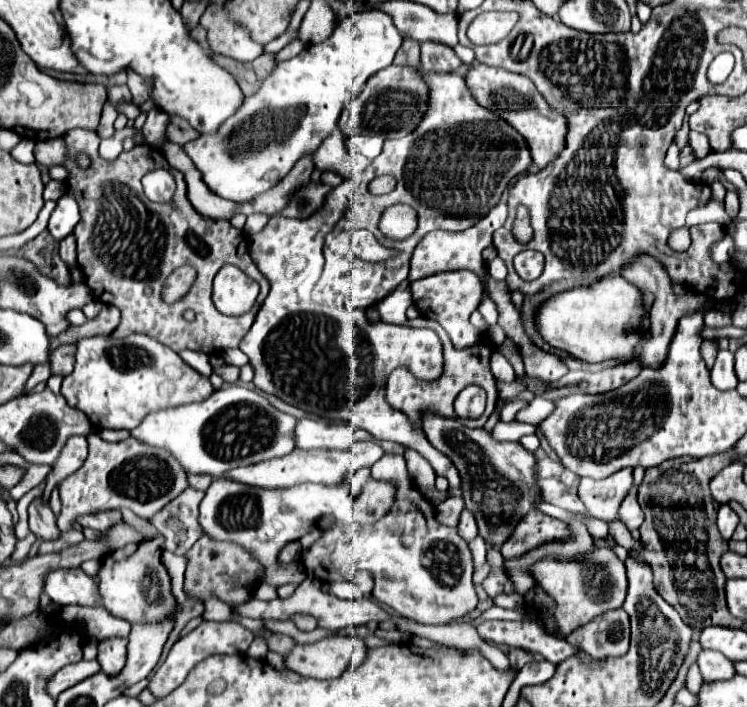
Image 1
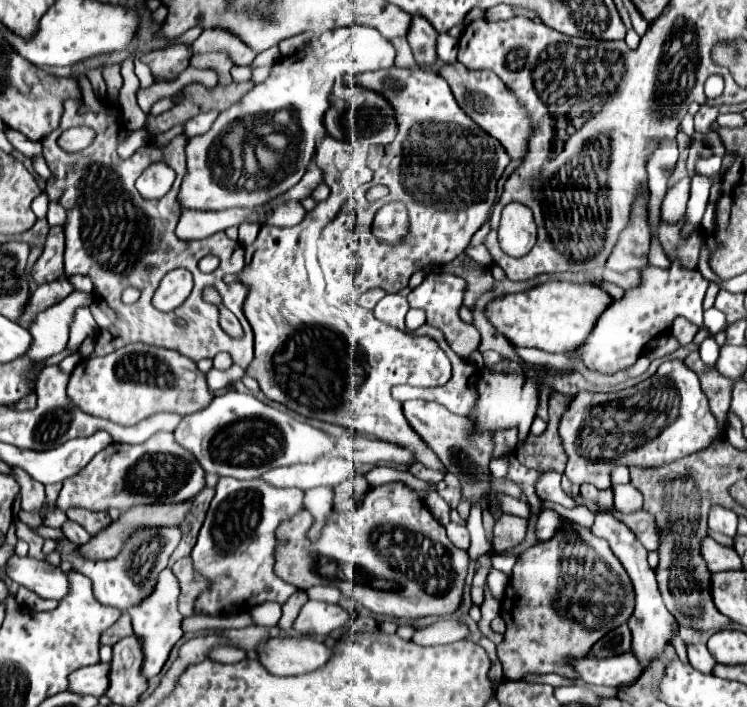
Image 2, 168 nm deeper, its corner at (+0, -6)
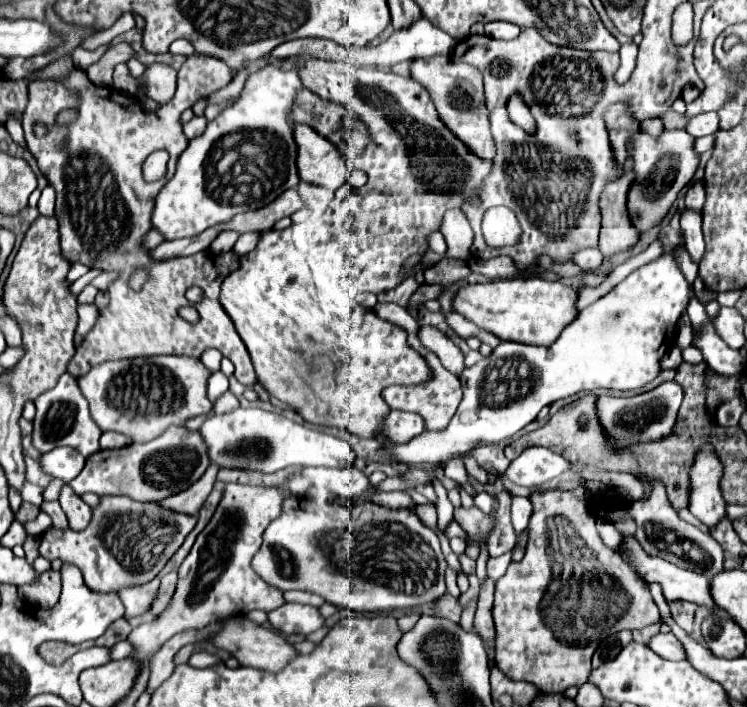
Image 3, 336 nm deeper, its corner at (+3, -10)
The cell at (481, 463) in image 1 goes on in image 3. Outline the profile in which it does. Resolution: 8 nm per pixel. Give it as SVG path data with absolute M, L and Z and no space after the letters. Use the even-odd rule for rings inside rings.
M391 410L383 418L379 432L385 438L389 438L391 442L405 444L407 440L413 438L413 434L421 434L423 432L423 420L417 414L411 414L411 412Z

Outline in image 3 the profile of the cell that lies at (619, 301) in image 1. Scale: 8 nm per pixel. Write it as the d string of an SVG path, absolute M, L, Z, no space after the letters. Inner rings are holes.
M541 278L489 280L479 284L465 284L453 296L453 310L469 322L495 334L499 340L551 346L559 332L577 316L577 290L563 282L547 282Z

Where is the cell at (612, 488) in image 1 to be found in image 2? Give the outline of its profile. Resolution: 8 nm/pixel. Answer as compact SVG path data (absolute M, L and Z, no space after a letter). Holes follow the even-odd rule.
M582 484L580 486L580 496L584 500L590 500L594 502L596 506L600 506L604 512L602 514L596 514L594 518L594 524L590 528L590 532L594 532L594 536L598 538L604 538L608 544L610 544L610 550L614 552L614 556L622 562L622 566L626 568L630 580L632 580L632 586L634 586L634 594L636 594L636 606L634 606L634 612L628 620L628 626L632 630L632 652L638 656L638 662L642 664L642 670L646 670L652 662L652 658L656 658L664 648L666 644L670 644L674 632L676 632L676 618L666 610L664 602L662 602L662 596L660 596L660 590L658 590L658 584L656 584L656 576L654 576L654 570L650 568L648 560L646 560L646 548L638 542L638 538L634 536L634 532L622 524L622 520L618 520L612 512L608 512L614 504L614 492L612 488L608 490L598 490L594 488L592 484Z

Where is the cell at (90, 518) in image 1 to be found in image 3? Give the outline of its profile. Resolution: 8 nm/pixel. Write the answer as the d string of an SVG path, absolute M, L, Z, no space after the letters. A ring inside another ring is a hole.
M65 484L59 494L59 504L69 520L71 530L83 530L91 520L91 508Z

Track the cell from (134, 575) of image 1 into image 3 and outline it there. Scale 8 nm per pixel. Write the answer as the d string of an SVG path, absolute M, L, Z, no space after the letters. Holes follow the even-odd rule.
M103 496L97 508L93 508L91 522L85 530L47 528L41 534L39 554L47 560L61 558L63 562L75 564L81 570L85 584L95 592L117 592L121 586L153 580L179 550L195 524L197 516L171 512L161 504L135 502L127 496Z

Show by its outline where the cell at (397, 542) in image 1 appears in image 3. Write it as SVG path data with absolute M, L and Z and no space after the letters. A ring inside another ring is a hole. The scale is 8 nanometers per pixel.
M287 494L283 512L263 532L263 544L251 560L255 572L271 586L285 590L305 590L319 594L325 602L355 612L383 612L395 608L411 608L415 604L431 604L445 592L445 556L439 538L429 530L411 508L383 508L377 504L317 506L303 496Z

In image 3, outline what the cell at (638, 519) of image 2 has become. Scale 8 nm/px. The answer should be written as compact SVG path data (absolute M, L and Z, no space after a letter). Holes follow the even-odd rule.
M649 480L649 484L651 484L651 496L647 500L635 502L627 508L627 512L637 522L635 538L645 548L645 552L651 554L651 556L665 558L665 560L677 564L679 568L705 574L707 578L721 572L723 570L723 550L721 550L721 546L709 534L705 534L699 528L683 522L677 516L677 512L671 508L671 504L665 498L665 488L663 488L661 480Z

